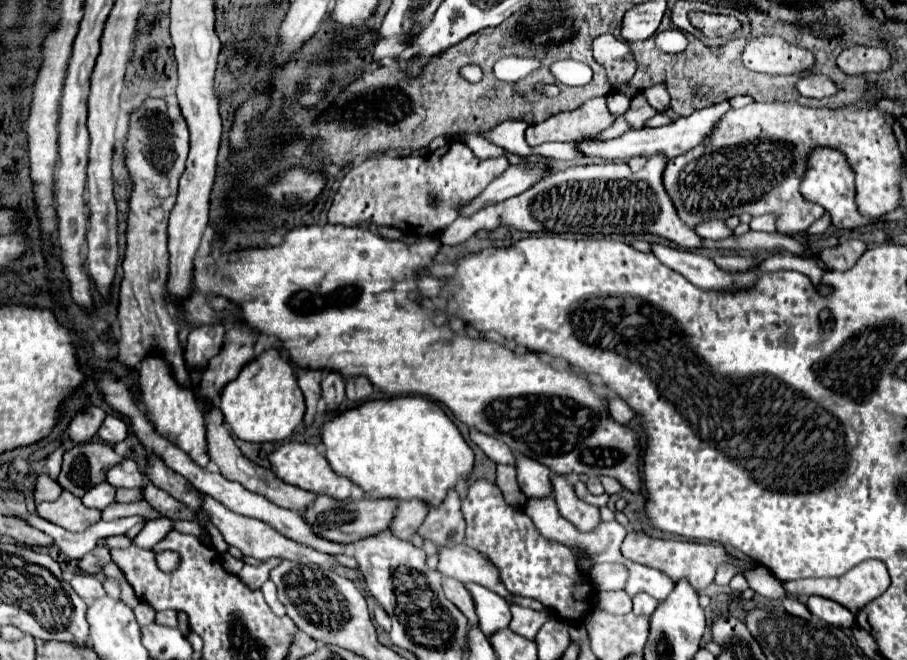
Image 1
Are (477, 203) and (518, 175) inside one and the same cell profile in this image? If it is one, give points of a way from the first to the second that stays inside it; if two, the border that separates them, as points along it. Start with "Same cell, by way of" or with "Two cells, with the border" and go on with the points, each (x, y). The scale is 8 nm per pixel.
Same cell, by way of (497, 186)

